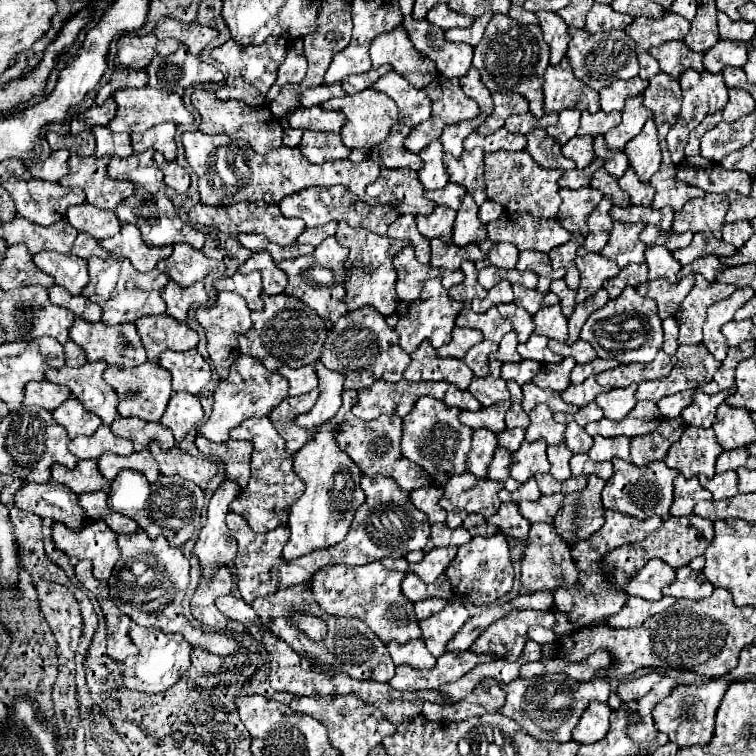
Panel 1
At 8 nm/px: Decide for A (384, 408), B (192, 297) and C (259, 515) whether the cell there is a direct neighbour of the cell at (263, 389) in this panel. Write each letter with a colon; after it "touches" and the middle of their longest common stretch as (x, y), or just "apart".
A: apart
B: apart
C: touches (242, 422)

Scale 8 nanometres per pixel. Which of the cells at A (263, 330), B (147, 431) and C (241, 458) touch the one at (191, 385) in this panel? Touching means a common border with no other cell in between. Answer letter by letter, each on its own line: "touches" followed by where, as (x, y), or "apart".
A: apart
B: apart
C: apart

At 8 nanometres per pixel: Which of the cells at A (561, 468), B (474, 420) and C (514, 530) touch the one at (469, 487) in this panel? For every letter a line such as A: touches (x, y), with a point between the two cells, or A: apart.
A: apart
B: apart
C: touches (495, 512)

